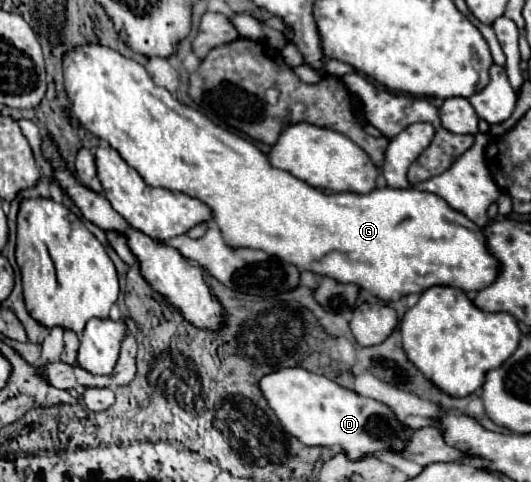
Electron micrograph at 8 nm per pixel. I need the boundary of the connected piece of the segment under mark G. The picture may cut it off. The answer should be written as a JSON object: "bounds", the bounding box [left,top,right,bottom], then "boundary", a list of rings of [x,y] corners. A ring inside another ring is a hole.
{"bounds":[63,46,499,302],"boundary":[[[105,46],[75,48],[67,54],[63,70],[65,90],[79,122],[89,132],[109,142],[149,186],[177,190],[207,204],[213,222],[231,248],[263,250],[299,270],[329,276],[337,282],[357,284],[385,302],[395,302],[411,292],[421,294],[433,286],[479,292],[497,278],[499,264],[487,252],[481,228],[431,192],[385,186],[369,194],[325,194],[311,188],[289,172],[275,168],[269,158],[245,138],[219,128],[201,112],[177,102],[169,90],[151,80],[149,72],[139,62]]]}

